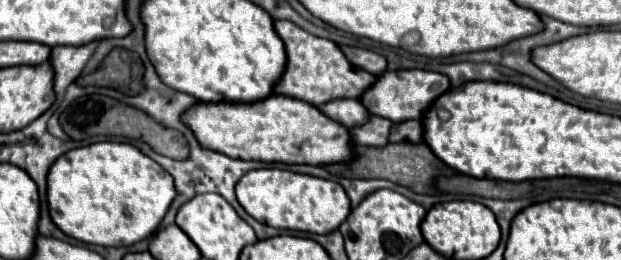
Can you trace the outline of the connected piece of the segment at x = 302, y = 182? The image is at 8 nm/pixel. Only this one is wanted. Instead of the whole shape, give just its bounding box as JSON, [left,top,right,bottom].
[237,169,351,235]

